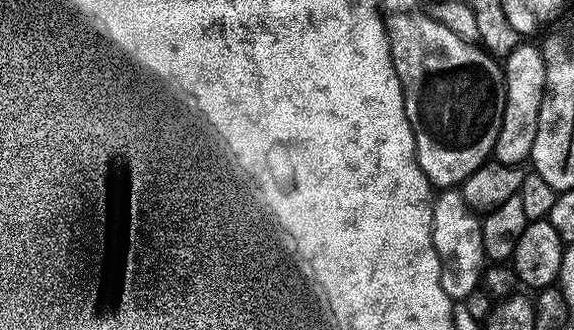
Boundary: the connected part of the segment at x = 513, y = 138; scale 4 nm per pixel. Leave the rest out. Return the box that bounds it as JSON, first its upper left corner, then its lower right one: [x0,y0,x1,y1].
[492,44,546,166]

